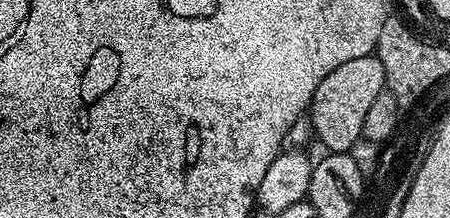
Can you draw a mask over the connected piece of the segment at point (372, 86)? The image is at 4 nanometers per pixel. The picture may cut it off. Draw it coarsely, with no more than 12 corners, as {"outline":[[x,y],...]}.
{"outline":[[372,55],[321,79],[309,116],[324,150],[360,144],[384,82]]}

